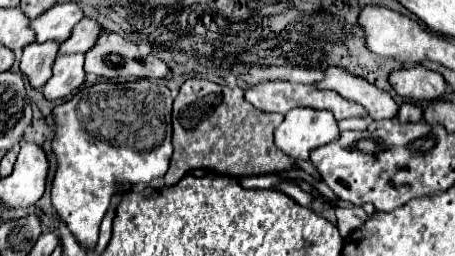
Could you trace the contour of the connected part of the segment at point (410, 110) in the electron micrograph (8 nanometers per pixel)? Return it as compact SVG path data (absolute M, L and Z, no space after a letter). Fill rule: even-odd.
M403 103L401 109L399 109L399 115L397 119L401 123L409 123L409 121L421 121L423 119L423 109L417 105L417 103Z

